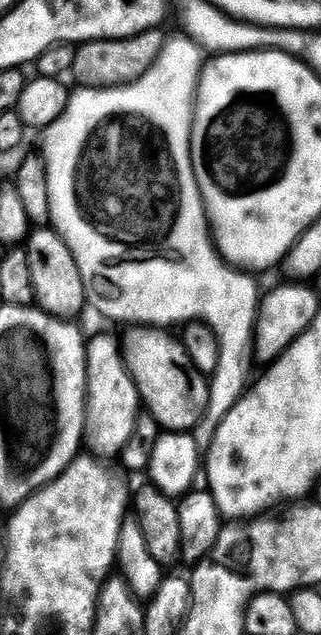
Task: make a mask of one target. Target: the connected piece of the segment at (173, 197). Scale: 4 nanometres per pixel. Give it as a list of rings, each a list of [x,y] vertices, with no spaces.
[[[190,38],[183,40],[168,39],[159,52],[159,57],[149,66],[147,72],[131,84],[123,84],[120,88],[79,88],[70,93],[65,110],[57,122],[53,122],[42,133],[43,149],[41,155],[47,162],[49,178],[49,206],[51,207],[50,223],[54,231],[69,246],[73,258],[77,262],[77,270],[83,279],[83,294],[88,305],[91,304],[107,320],[116,320],[122,326],[146,326],[148,328],[174,329],[174,324],[186,326],[203,324],[219,343],[219,361],[215,375],[210,377],[211,401],[203,420],[193,430],[193,435],[200,453],[206,454],[211,448],[215,431],[219,423],[233,410],[233,406],[243,397],[249,387],[251,364],[253,365],[253,349],[255,346],[255,320],[259,317],[261,288],[255,285],[256,277],[227,263],[219,254],[211,234],[211,226],[207,218],[207,208],[201,198],[201,190],[197,186],[197,178],[193,170],[191,157],[191,131],[195,121],[195,96],[199,93],[199,75],[205,67],[205,53]]]

